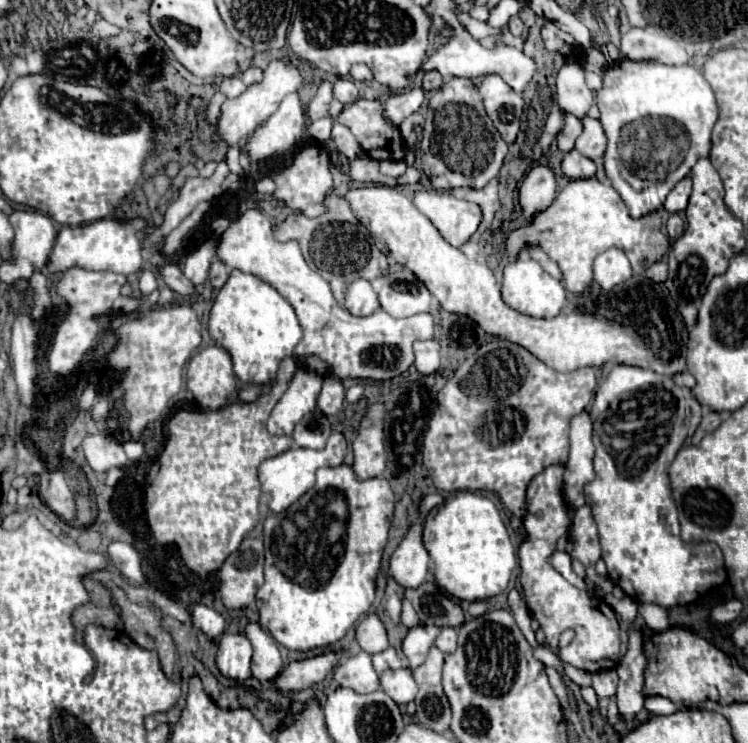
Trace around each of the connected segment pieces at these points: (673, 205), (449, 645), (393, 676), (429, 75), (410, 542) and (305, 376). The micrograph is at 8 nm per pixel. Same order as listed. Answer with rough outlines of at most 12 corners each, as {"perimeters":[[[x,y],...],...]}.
{"perimeters":[[[690,174],[666,196],[664,208],[680,212],[688,206],[692,192]],[[442,628],[436,646],[452,654],[456,650],[456,630]],[[408,668],[380,674],[382,690],[396,702],[414,700],[418,686]],[[426,72],[422,88],[426,92],[438,90],[442,86],[442,76]],[[414,522],[390,558],[404,588],[424,582],[430,554]],[[298,370],[266,422],[276,436],[292,434],[316,408],[322,378]]]}

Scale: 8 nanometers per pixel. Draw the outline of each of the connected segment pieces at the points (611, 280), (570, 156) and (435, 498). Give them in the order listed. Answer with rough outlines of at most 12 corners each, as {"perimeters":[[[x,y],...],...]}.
{"perimeters":[[[610,248],[594,260],[594,280],[604,290],[632,278],[622,250]],[[576,148],[562,160],[570,178],[592,178],[596,164]],[[438,492],[426,494],[420,500],[420,512],[428,514],[434,506],[442,504]]]}

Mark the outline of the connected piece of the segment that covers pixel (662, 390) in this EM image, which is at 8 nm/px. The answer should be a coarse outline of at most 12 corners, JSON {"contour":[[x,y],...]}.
{"contour":[[614,366],[586,502],[610,580],[664,608],[726,580],[686,544],[668,468],[690,388]]}

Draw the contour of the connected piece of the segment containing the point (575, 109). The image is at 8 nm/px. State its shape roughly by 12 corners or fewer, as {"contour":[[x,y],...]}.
{"contour":[[576,62],[558,72],[558,106],[584,118],[594,92]]}

